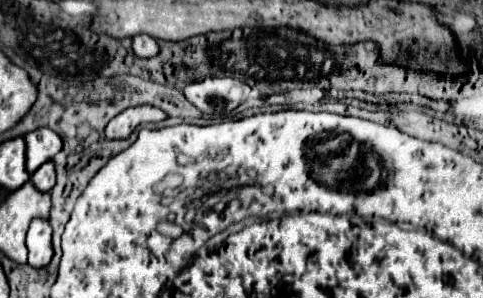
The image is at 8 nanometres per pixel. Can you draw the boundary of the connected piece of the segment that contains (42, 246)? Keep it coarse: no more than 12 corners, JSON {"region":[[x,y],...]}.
{"region":[[35,219],[27,231],[29,265],[53,257],[51,225]]}

